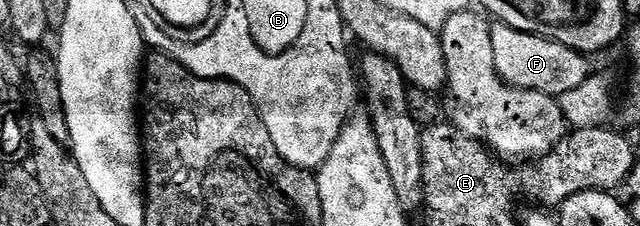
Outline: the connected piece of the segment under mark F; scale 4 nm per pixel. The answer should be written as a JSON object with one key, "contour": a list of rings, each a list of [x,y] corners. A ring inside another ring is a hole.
{"contour":[[[496,22],[492,26],[492,43],[494,64],[500,78],[520,90],[537,90],[543,94],[559,96],[574,92],[574,88],[578,88],[590,77],[589,59],[585,55],[552,42],[549,38],[539,38],[536,34],[510,28],[504,22]]]}

